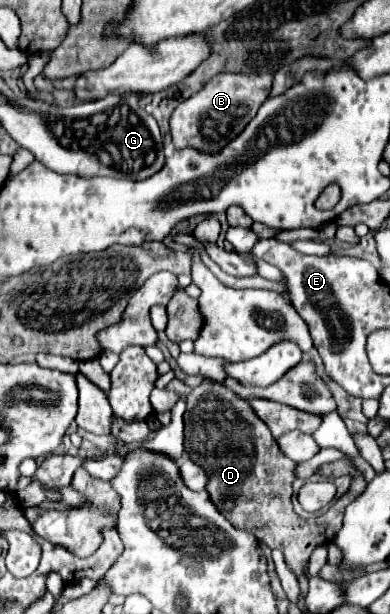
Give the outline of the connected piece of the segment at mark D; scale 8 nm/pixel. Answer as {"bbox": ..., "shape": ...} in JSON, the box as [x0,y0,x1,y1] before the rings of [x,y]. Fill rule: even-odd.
{"bbox":[184,378,366,598],"shape":[[[208,378],[186,396],[186,404],[184,448],[190,458],[208,472],[210,482],[206,490],[210,492],[210,500],[234,528],[254,532],[268,548],[282,550],[288,568],[298,578],[300,596],[304,598],[308,592],[308,558],[316,546],[328,544],[342,526],[344,508],[366,488],[362,474],[356,472],[348,458],[324,464],[320,468],[322,476],[352,474],[354,482],[342,500],[334,504],[334,520],[302,520],[296,516],[290,502],[290,484],[294,482],[296,464],[280,452],[278,444],[274,444],[274,436],[254,414],[250,404]]]}

